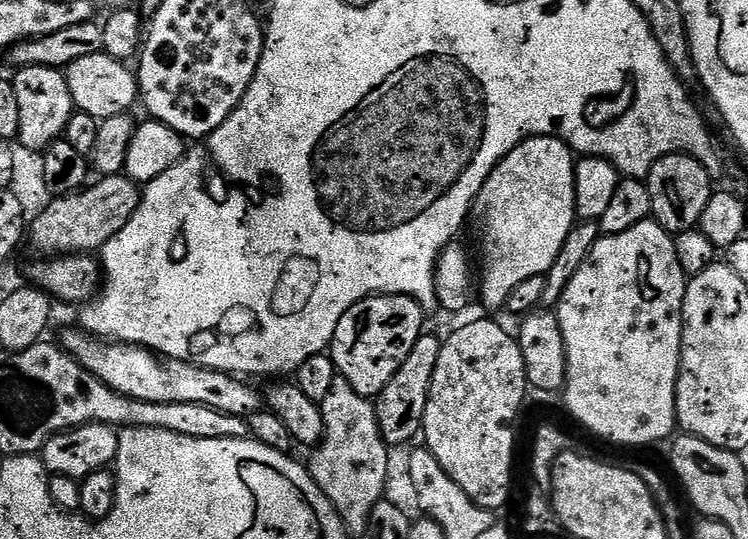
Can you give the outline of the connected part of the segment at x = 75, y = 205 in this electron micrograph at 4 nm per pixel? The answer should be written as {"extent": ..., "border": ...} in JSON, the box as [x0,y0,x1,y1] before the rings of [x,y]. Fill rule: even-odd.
{"extent":[30,174,142,257],"border":[[[121,174],[105,176],[95,182],[89,183],[78,192],[71,192],[69,196],[49,199],[49,204],[33,220],[31,217],[30,236],[32,232],[32,248],[37,252],[37,257],[99,253],[106,241],[114,238],[114,234],[118,234],[118,230],[122,230],[122,226],[130,222],[142,195],[136,181]]]}

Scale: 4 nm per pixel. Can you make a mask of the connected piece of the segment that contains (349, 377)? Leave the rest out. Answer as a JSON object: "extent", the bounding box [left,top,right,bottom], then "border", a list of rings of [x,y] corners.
{"extent":[330,296,425,398],"border":[[[368,296],[350,306],[350,310],[342,314],[330,345],[339,379],[358,394],[369,398],[379,396],[420,340],[425,331],[424,316],[425,308],[409,296]]]}

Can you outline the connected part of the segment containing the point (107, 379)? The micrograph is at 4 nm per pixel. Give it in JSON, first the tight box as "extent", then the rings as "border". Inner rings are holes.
{"extent":[60,326,261,418],"border":[[[79,326],[66,329],[60,340],[64,351],[69,352],[87,372],[98,377],[106,387],[113,388],[115,392],[121,396],[128,396],[131,400],[163,404],[198,402],[202,406],[222,410],[222,414],[234,414],[245,418],[261,411],[261,393],[259,396],[247,384],[247,379],[231,372],[202,368],[198,364],[188,363],[187,360],[161,358],[157,353],[142,348],[139,344],[105,342],[92,337]]]}

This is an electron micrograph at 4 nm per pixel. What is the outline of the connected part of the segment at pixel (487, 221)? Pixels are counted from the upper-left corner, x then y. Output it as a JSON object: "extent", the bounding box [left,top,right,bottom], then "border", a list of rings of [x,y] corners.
{"extent":[474,136,577,308],"border":[[[532,136],[523,140],[517,148],[510,150],[494,166],[486,178],[482,190],[476,195],[474,220],[480,227],[480,256],[484,265],[478,268],[478,300],[488,308],[501,308],[507,305],[510,290],[526,282],[526,278],[544,276],[554,266],[566,234],[570,234],[573,224],[577,223],[576,203],[574,202],[574,170],[576,160],[568,145],[557,136]]]}

